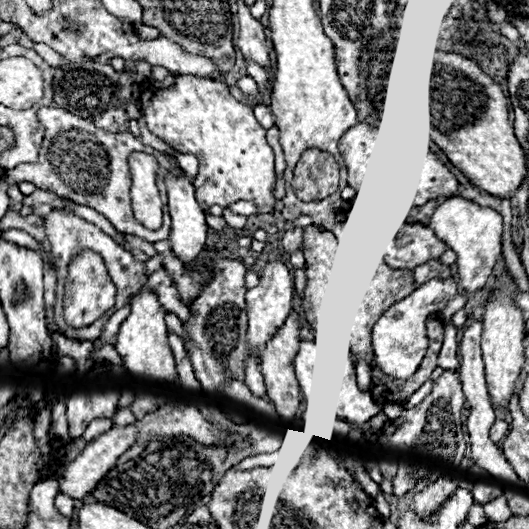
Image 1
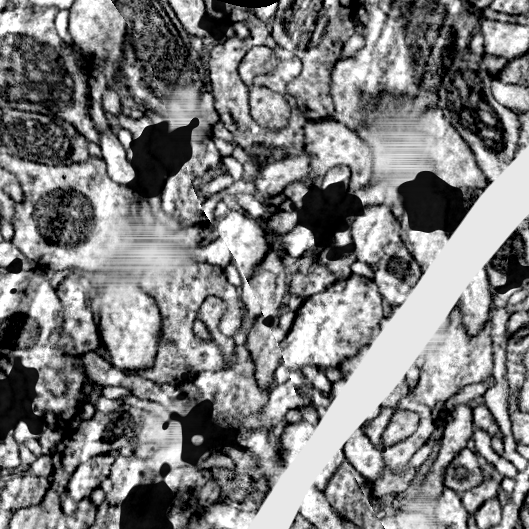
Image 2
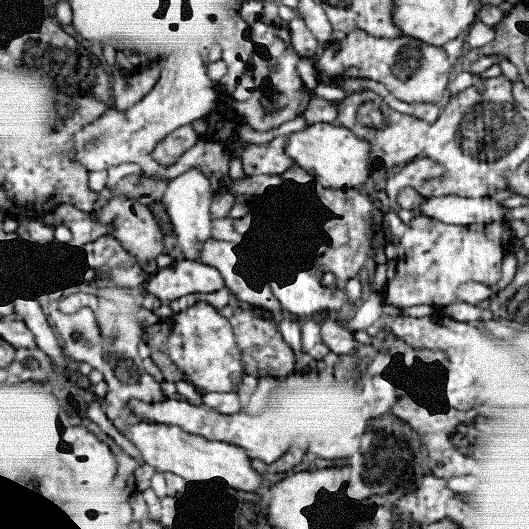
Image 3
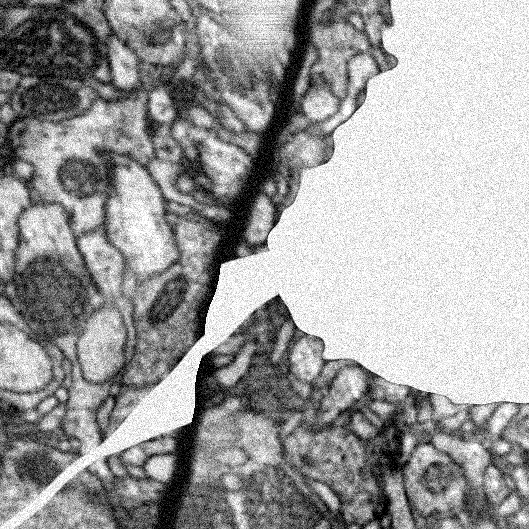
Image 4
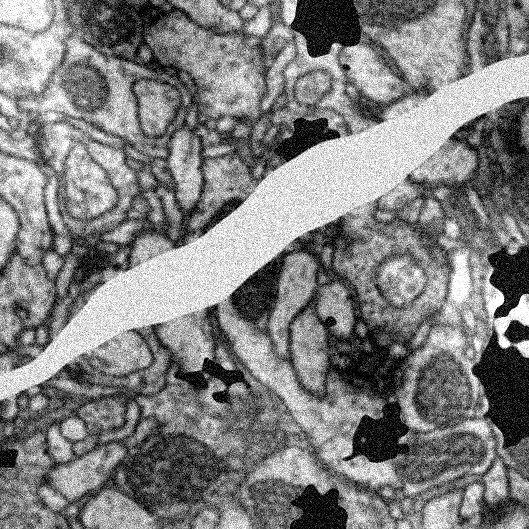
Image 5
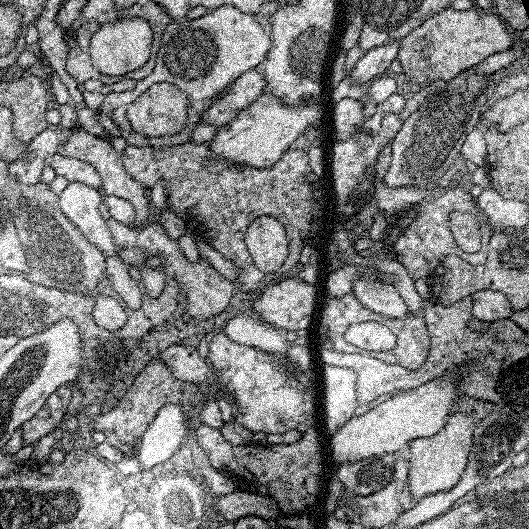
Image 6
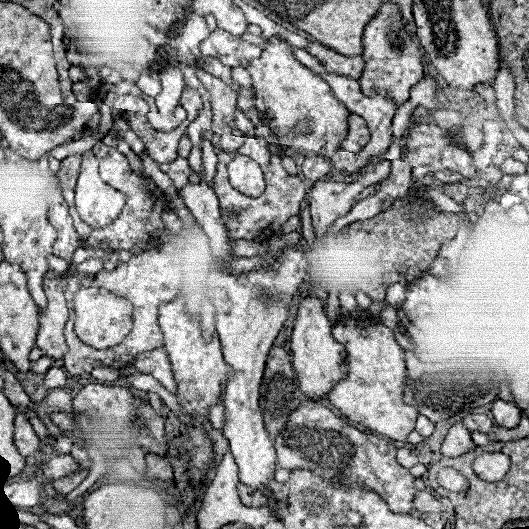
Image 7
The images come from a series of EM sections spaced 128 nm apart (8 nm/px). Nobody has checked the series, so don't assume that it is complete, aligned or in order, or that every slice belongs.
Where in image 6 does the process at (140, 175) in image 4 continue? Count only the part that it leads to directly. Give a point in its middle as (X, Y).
(259, 135)

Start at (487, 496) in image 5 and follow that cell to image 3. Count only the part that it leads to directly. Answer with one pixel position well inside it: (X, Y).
(1, 354)

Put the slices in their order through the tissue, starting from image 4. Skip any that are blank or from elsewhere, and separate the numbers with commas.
4, 6, 2, 3, 1, 5, 7

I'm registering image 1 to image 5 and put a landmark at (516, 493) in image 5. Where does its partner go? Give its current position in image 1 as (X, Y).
(507, 504)

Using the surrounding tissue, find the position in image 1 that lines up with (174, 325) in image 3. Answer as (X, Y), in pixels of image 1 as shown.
(390, 383)

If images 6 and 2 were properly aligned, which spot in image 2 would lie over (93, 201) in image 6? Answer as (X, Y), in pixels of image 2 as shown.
(126, 459)

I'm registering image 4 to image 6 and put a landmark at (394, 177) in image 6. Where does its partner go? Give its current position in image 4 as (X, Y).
(254, 114)

